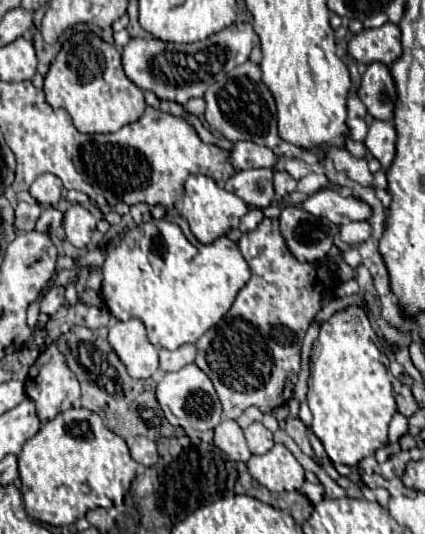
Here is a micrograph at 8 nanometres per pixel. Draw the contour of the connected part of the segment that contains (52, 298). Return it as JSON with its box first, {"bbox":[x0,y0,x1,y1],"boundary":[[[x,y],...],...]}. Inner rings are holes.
{"bbox":[39,287,65,315],"boundary":[[[55,287],[55,289],[51,289],[51,291],[43,297],[43,301],[41,301],[41,305],[39,305],[39,311],[45,313],[45,315],[53,315],[53,313],[63,305],[63,301],[65,301],[63,291],[65,291],[65,287]]]}

